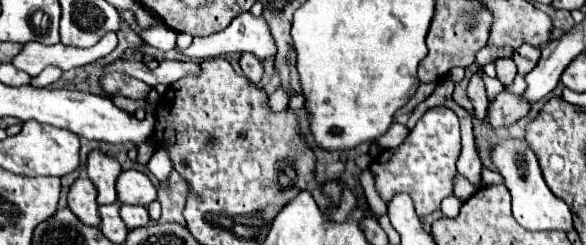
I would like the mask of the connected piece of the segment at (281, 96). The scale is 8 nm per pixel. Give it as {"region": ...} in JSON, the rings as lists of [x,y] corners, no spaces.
{"region":[[[277,88],[273,94],[271,94],[271,100],[269,100],[269,106],[275,110],[275,112],[281,112],[283,108],[287,108],[287,92],[283,88]]]}

